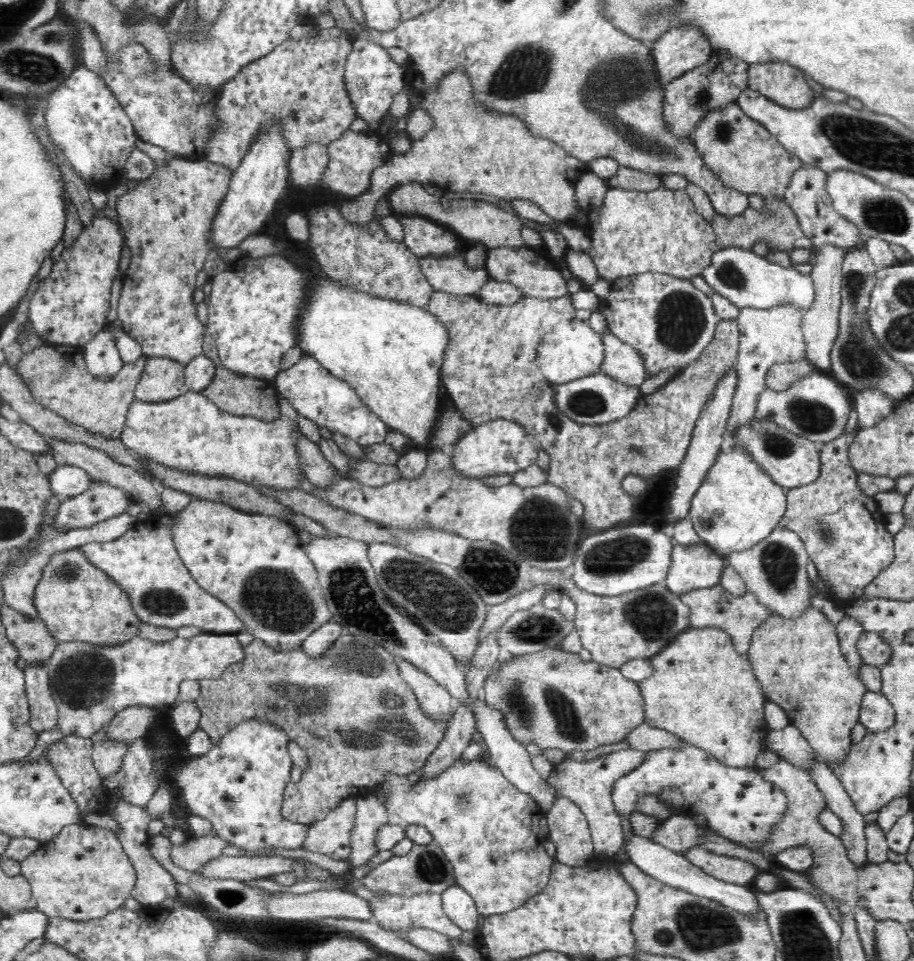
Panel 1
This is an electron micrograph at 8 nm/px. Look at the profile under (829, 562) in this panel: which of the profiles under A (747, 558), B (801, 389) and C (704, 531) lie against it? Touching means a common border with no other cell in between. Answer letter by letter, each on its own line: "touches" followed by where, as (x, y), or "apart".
A: touches (799, 538)
B: touches (835, 438)
C: touches (785, 509)

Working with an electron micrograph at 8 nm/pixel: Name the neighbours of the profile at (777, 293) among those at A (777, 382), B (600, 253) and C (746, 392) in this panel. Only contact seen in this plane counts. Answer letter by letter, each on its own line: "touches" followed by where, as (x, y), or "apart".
A: apart
B: touches (708, 262)
C: touches (773, 305)

